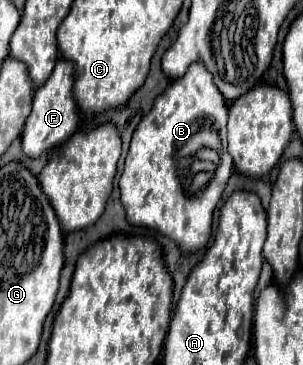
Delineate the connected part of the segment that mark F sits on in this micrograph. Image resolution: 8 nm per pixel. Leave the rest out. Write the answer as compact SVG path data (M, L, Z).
M59 58L49 80L37 88L35 98L33 98L33 110L25 122L21 142L23 142L23 152L27 156L37 158L43 152L49 152L51 148L63 144L75 132L77 122L79 122L79 112L73 100L73 84L75 84L75 78L71 70L71 62L67 62L65 58Z

